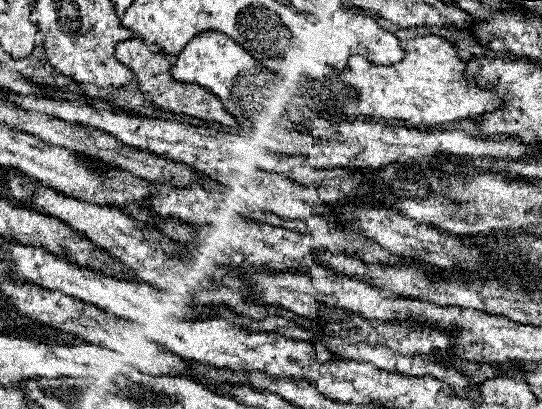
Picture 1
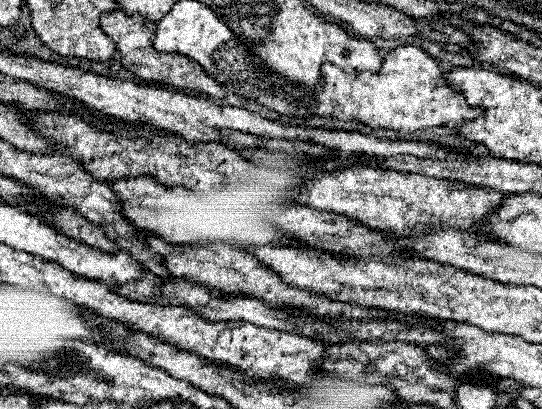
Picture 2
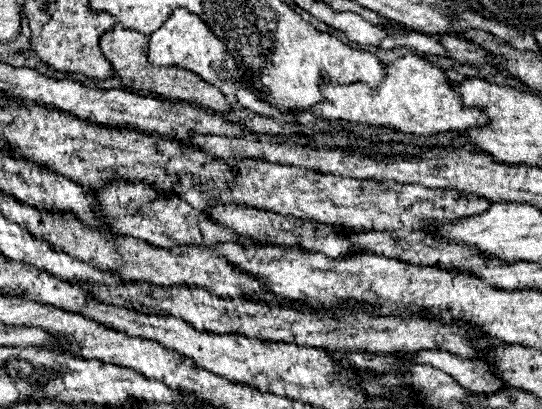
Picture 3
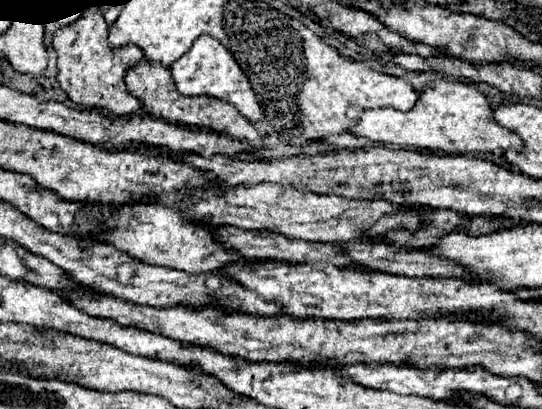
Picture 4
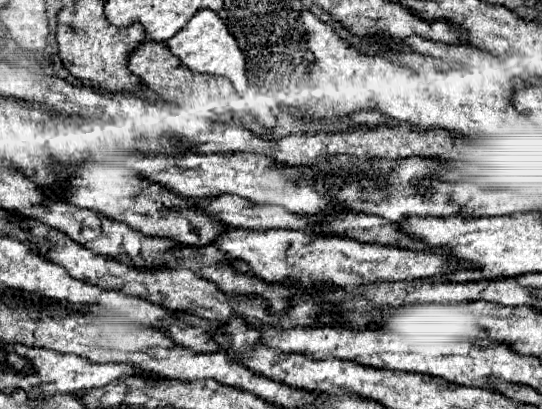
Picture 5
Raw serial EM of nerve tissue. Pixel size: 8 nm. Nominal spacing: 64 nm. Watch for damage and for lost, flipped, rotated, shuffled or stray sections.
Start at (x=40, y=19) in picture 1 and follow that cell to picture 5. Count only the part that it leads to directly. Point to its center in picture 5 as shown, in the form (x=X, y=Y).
(x=89, y=47)

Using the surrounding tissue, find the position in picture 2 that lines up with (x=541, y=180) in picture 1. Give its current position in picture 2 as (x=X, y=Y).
(x=509, y=189)

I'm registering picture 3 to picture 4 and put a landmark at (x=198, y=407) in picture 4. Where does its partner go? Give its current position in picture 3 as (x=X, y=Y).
(x=164, y=379)

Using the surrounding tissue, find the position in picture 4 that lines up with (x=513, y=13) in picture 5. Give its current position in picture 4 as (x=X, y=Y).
(x=513, y=30)

